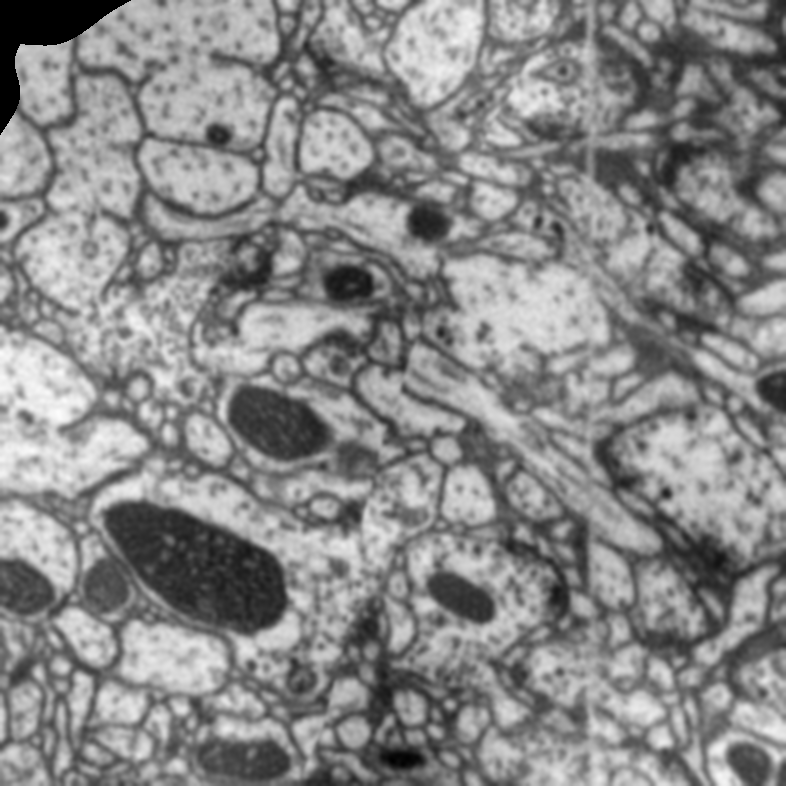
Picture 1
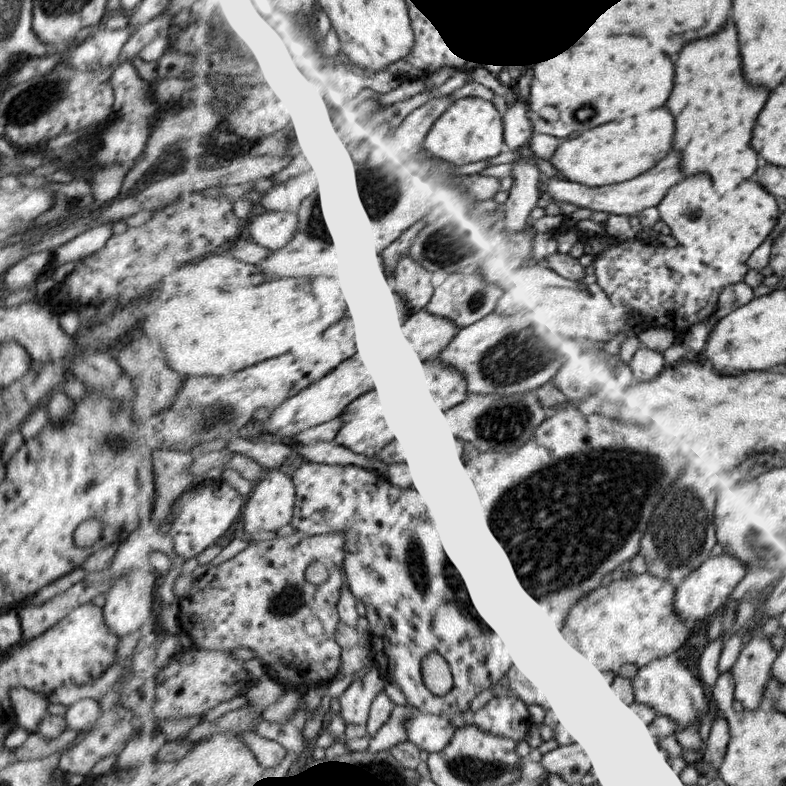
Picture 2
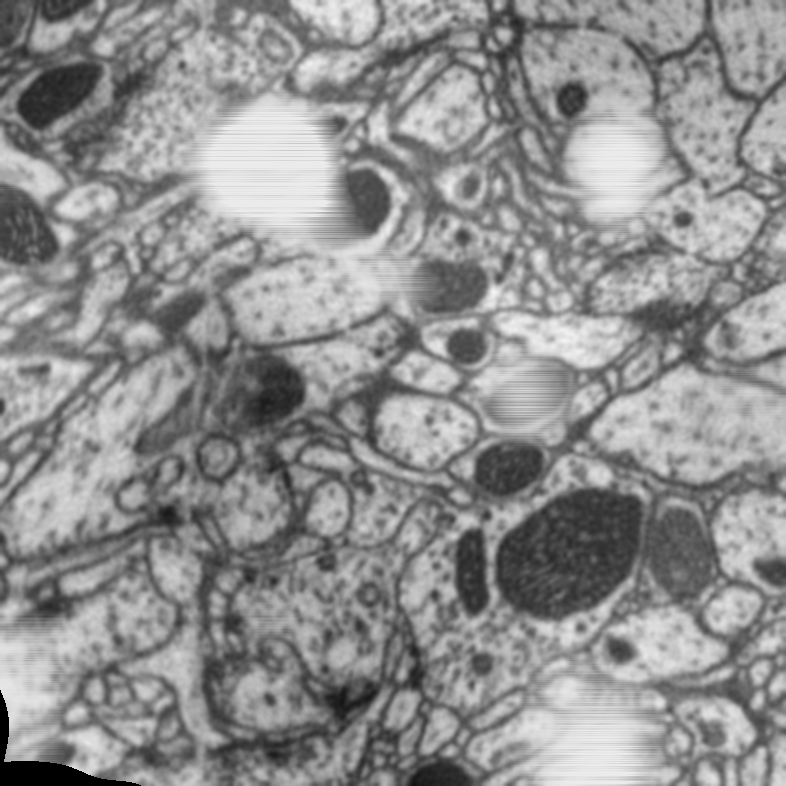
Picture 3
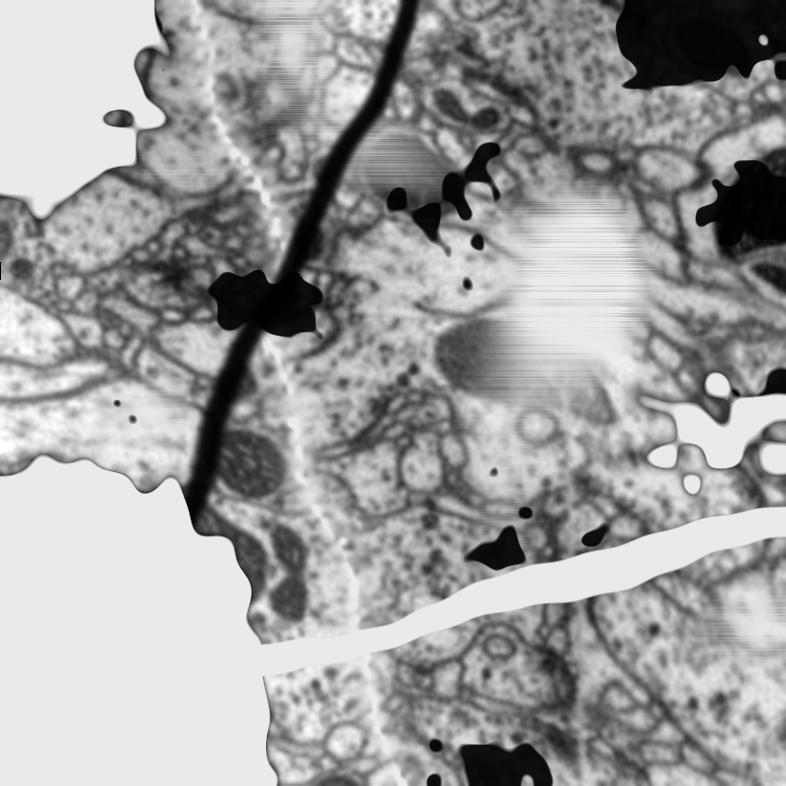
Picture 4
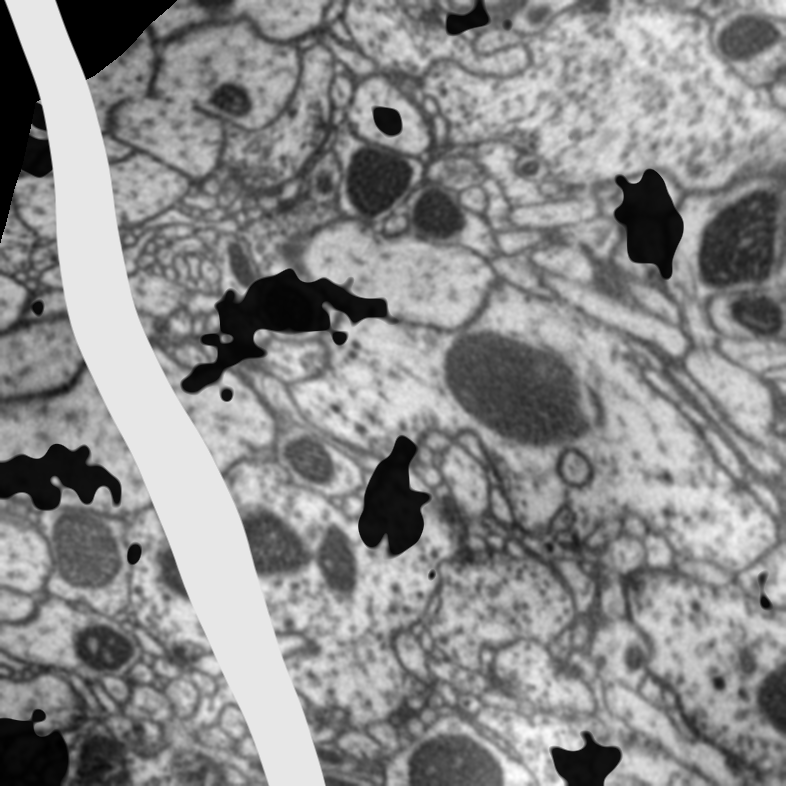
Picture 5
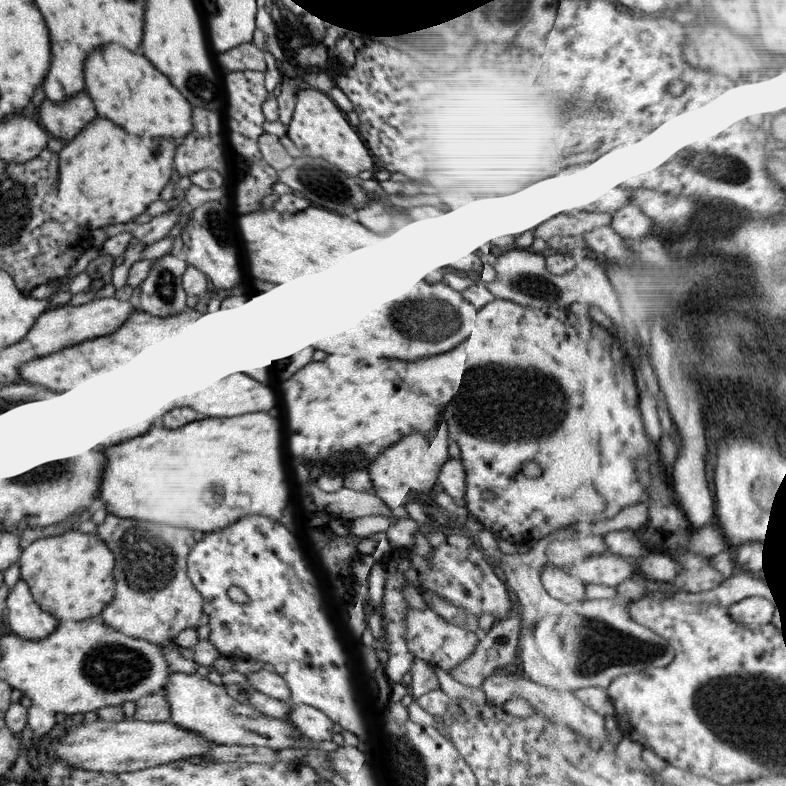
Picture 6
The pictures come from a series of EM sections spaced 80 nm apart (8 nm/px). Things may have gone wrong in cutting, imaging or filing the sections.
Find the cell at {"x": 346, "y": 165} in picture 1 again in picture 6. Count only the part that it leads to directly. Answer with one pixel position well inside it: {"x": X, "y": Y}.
{"x": 321, "y": 133}

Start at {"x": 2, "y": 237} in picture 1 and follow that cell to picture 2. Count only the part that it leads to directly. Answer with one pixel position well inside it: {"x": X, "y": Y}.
{"x": 785, "y": 184}

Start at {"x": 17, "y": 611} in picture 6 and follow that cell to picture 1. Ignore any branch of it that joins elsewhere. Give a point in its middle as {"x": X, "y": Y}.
{"x": 93, "y": 644}

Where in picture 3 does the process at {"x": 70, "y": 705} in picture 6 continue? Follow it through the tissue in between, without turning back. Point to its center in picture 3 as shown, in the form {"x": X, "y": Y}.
{"x": 670, "y": 641}

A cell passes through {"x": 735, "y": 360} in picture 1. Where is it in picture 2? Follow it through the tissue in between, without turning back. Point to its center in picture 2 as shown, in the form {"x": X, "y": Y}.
{"x": 10, "y": 361}

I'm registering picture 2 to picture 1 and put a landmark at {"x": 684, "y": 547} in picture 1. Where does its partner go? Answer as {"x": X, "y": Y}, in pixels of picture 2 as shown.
{"x": 48, "y": 598}

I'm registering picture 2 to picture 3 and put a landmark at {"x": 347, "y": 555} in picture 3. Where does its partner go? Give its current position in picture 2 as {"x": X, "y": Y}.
{"x": 293, "y": 538}

